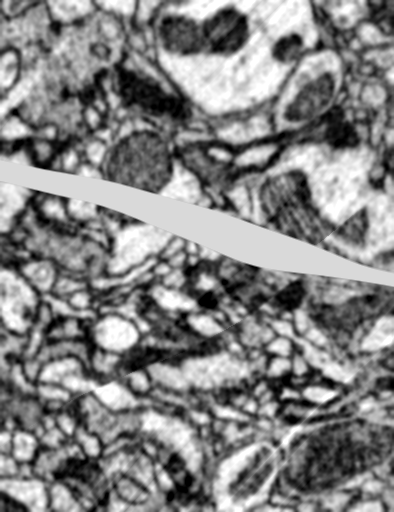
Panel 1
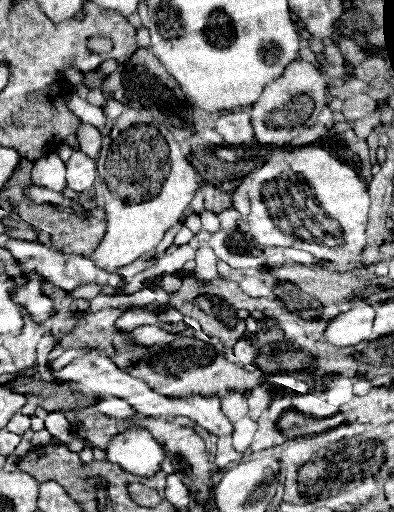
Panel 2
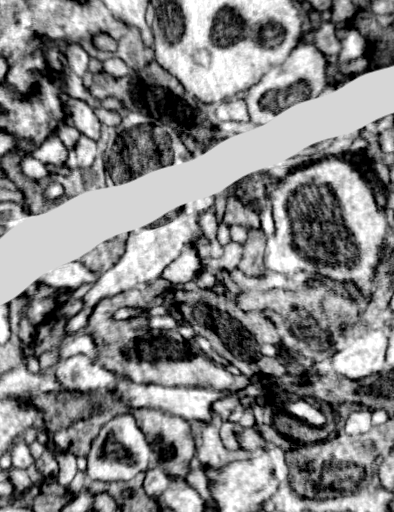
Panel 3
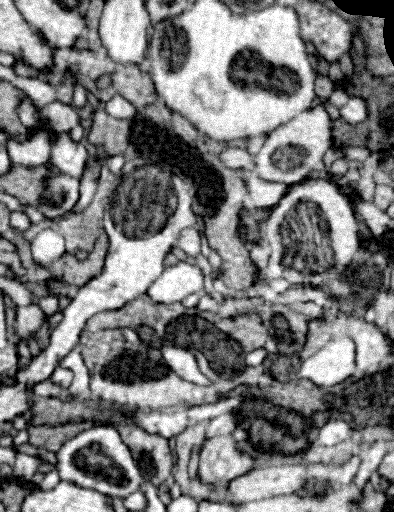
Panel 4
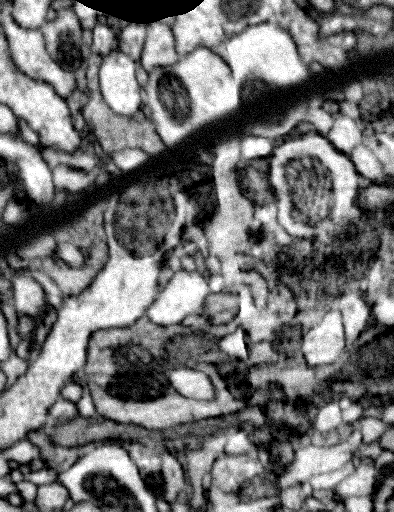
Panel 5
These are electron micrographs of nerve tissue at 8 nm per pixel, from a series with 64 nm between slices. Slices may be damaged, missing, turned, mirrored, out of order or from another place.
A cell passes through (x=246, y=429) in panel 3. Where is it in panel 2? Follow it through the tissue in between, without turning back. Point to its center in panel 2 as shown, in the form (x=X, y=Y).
(x=258, y=399)

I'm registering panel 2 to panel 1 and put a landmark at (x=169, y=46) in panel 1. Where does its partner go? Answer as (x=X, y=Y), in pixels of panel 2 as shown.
(x=165, y=36)

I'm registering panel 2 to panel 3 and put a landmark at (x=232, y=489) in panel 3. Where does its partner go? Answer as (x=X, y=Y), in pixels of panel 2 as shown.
(x=236, y=498)

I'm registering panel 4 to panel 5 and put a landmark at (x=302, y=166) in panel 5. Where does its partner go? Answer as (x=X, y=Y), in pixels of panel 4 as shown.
(x=304, y=216)

